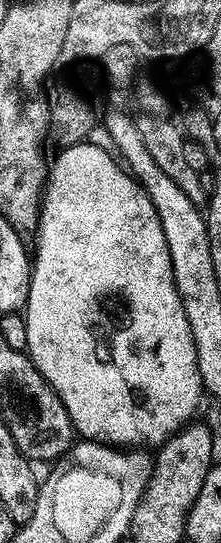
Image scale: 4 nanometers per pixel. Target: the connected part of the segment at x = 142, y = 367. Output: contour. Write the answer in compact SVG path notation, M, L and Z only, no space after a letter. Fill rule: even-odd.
M87 142L71 144L63 147L61 151L55 160L53 157L48 168L42 201L42 218L36 233L38 249L33 249L32 252L30 293L26 303L30 337L26 352L36 370L40 370L40 374L64 402L70 420L74 423L74 431L81 439L117 446L123 450L142 450L147 447L145 444L161 446L197 417L194 415L198 412L198 403L201 402L202 396L204 397L204 389L200 370L197 368L196 343L193 341L188 315L185 314L174 281L172 258L169 256L168 243L161 229L160 218L157 217L156 208L142 185L117 159L113 160L115 157L111 153Z

